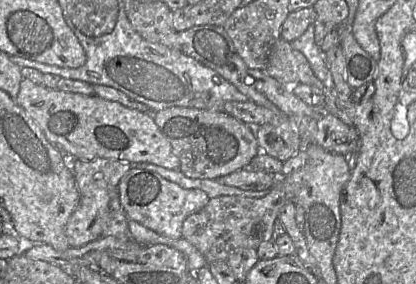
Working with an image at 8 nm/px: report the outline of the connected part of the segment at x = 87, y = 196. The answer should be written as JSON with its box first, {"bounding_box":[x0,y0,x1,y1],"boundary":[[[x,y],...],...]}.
{"bounding_box":[65,158,133,247],"boundary":[[[96,158],[71,159],[69,165],[80,193],[80,204],[70,216],[65,233],[70,247],[81,247],[103,236],[110,200],[117,191],[119,181],[133,164],[123,160]]]}

